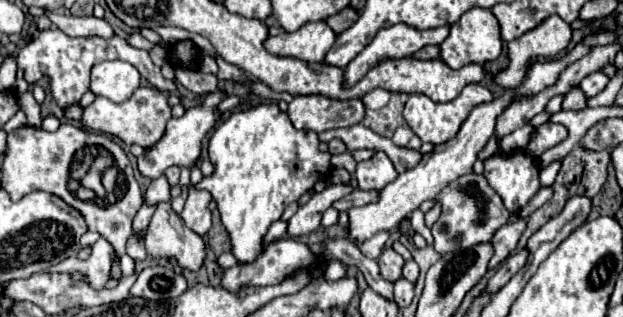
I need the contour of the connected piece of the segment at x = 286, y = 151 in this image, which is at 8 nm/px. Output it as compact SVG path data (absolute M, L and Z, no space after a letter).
M262 102L248 110L232 112L210 136L208 144L210 162L214 164L214 174L204 176L194 188L204 188L212 194L218 204L222 224L230 234L232 254L238 262L252 262L262 252L262 236L268 226L276 222L290 202L296 202L302 194L310 192L318 180L326 180L332 174L330 152L318 150L318 134L312 130L296 130L288 120L288 114L278 108L276 102Z

